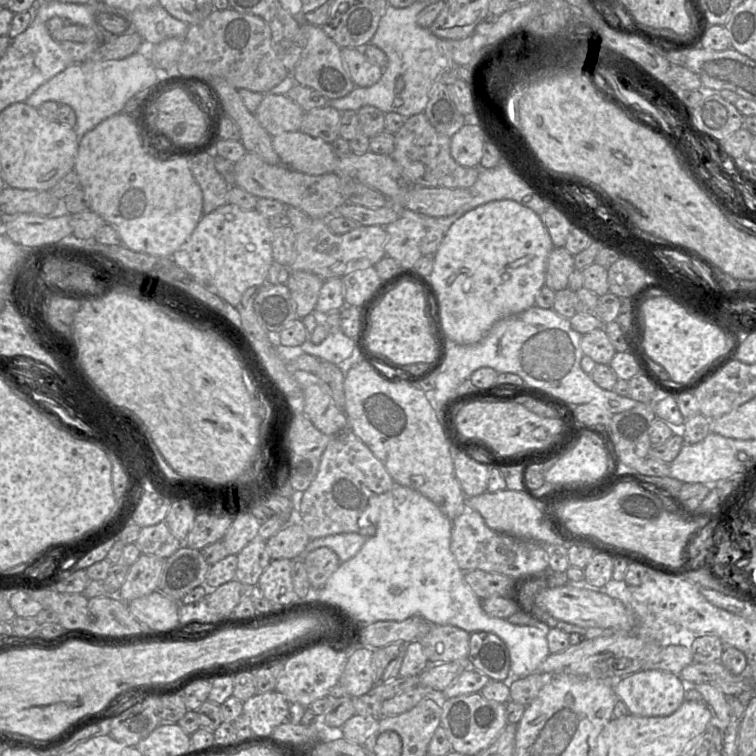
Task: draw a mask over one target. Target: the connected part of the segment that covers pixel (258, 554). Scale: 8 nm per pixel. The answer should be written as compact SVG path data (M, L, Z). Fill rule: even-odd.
M257 535L237 554L235 580L246 586L257 587L261 574L272 561L266 541Z

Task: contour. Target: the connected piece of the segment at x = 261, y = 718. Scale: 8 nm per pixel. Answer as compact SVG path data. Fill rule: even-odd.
M276 690L255 694L243 703L243 714L250 719L252 737L272 737L273 730L287 719L290 703Z

